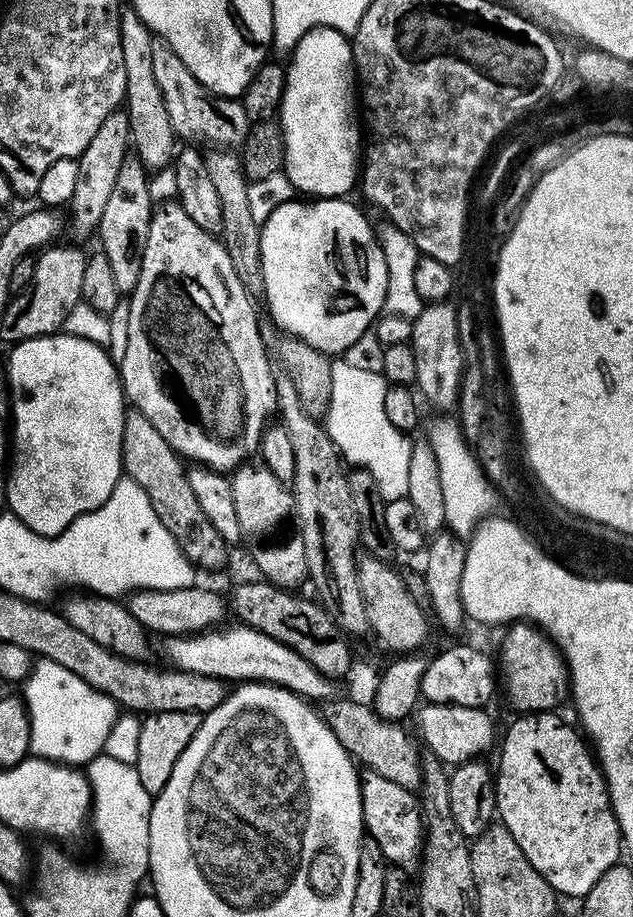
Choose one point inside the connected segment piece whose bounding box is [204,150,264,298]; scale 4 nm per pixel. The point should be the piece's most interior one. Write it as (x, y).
(240, 234)

